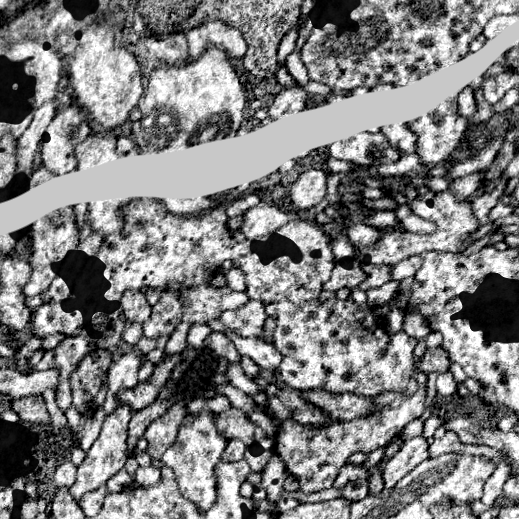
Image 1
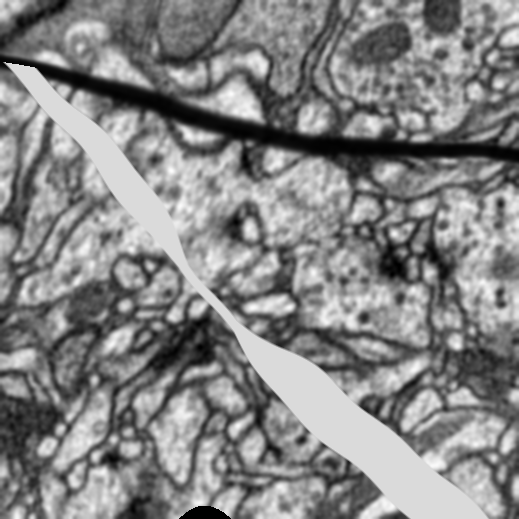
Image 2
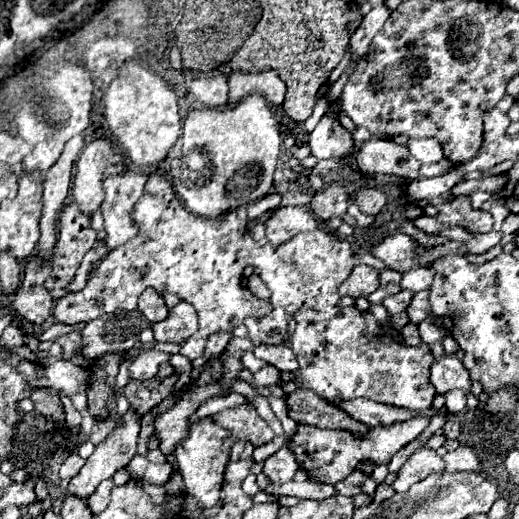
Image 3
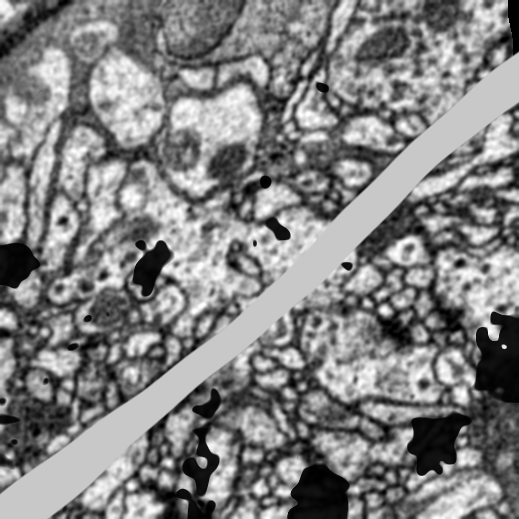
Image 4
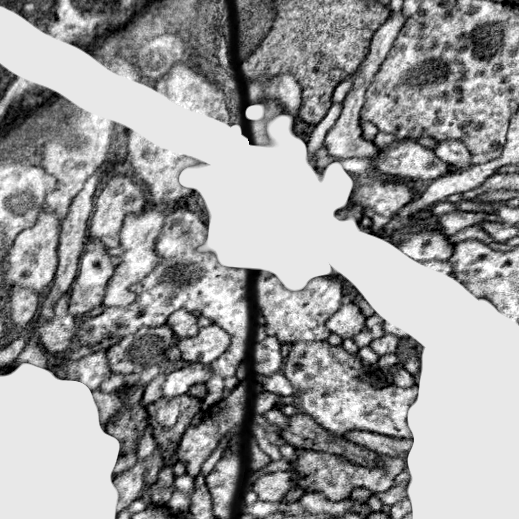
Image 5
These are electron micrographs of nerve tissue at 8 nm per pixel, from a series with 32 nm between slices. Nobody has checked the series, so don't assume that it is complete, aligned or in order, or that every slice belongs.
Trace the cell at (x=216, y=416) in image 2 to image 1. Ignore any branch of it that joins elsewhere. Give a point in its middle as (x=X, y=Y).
(x=235, y=451)

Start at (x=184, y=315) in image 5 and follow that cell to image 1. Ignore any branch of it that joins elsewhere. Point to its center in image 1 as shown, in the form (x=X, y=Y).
(x=136, y=308)

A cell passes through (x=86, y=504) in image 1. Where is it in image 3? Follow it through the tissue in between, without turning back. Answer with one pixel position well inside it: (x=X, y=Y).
(x=98, y=503)

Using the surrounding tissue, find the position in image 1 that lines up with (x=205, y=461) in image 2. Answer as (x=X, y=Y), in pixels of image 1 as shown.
(x=228, y=488)

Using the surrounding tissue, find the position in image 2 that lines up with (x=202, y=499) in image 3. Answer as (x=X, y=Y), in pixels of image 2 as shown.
(x=173, y=479)

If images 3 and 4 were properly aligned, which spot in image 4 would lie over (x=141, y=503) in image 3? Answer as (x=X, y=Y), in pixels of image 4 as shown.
(x=154, y=509)

